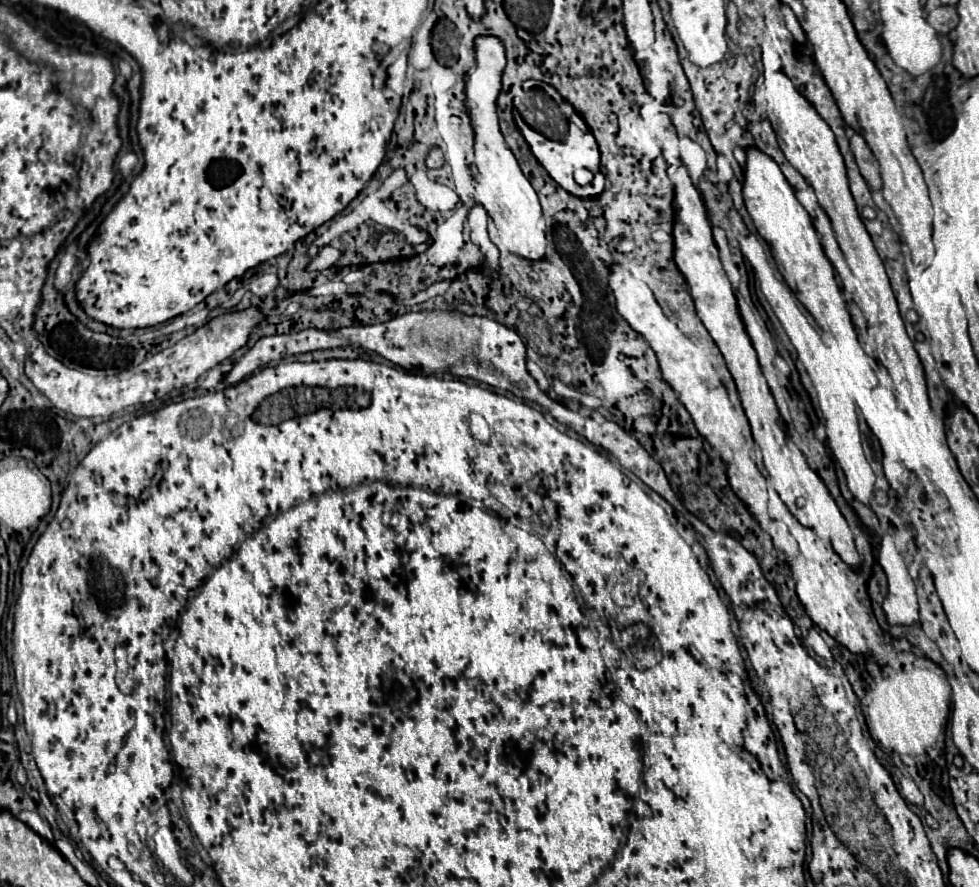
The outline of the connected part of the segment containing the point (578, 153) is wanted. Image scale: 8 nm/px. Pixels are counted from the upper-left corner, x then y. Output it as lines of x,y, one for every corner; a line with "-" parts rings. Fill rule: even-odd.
556,91
550,93
550,99
554,103
558,103
558,107
560,107
560,121
562,121
560,127
564,127
564,129
550,129
550,127
544,129
542,127
542,131
540,131
540,129
530,127
522,117
516,117
518,127
524,133
524,137
526,137
528,145
530,145
534,157
538,159
538,163
548,171
548,175
562,189
566,189
570,195
576,195
576,197
598,197
604,191
604,175
600,171
600,151
598,151
598,143
596,143
592,131
588,129
588,125
584,123
584,119
580,117
580,113
576,113
570,103
566,103
-
580,167
588,169
594,175
594,183
580,187
574,181
572,173
574,173
574,169
580,169

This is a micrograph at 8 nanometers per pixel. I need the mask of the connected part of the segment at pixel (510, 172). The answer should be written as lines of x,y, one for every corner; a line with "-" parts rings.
478,37
476,39
476,69
468,73
466,77
468,79
466,101
474,105
470,107
470,117
474,121
474,133
476,133
476,145
474,145
476,167
480,171
480,177
482,177
482,183
488,195
488,199
482,205
492,217
502,243
512,255
518,255
530,261
542,261
546,255
546,249
544,249
546,247
546,223
542,217
540,201
530,181
520,171
516,157
506,147
504,137
498,129
496,97
502,89
500,79
502,79
504,67
506,67
506,55
504,55
502,41
498,37

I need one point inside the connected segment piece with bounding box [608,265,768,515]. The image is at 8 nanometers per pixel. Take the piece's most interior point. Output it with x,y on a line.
684,367

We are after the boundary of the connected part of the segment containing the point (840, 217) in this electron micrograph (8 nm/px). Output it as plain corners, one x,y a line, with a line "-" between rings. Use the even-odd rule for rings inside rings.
762,51
762,61
764,61
764,85
766,85
766,97
768,97
768,119
772,123
772,129
776,131
776,137
780,141
780,149
784,151
788,163
792,167
796,167
804,177
806,181
814,187
816,191
816,197
818,197
818,203
820,207
828,213
830,221
832,221
832,227
834,227
834,233
836,233
836,239
838,239
838,245
846,257
846,263
852,271
852,275
858,279
858,305
860,309
864,311
864,317
868,321
868,327
872,329
874,333
874,341
876,341
876,355
878,355
878,361
880,365
884,365
894,381
894,389
896,389
896,395
904,395
902,399
906,399
906,395
926,395
926,379
924,379
924,369
922,369
922,363
914,351
914,342
910,341
910,337
906,335
906,329
904,329
904,321
900,317
900,311
898,311
898,305
896,305
896,297
892,293
892,287
890,287
890,281
888,281
888,275
884,271
884,263
882,259
878,257
876,249
874,249
874,243
860,219
860,213
856,209
856,203
852,199
852,193
848,189
848,177
846,177
846,167
844,167
844,159
838,151
838,145
836,145
836,139
834,139
834,133
832,129
828,127
828,123
816,113
816,109
794,89
792,81
782,73
782,71
772,71
772,65
780,65
778,63
778,53
776,51

